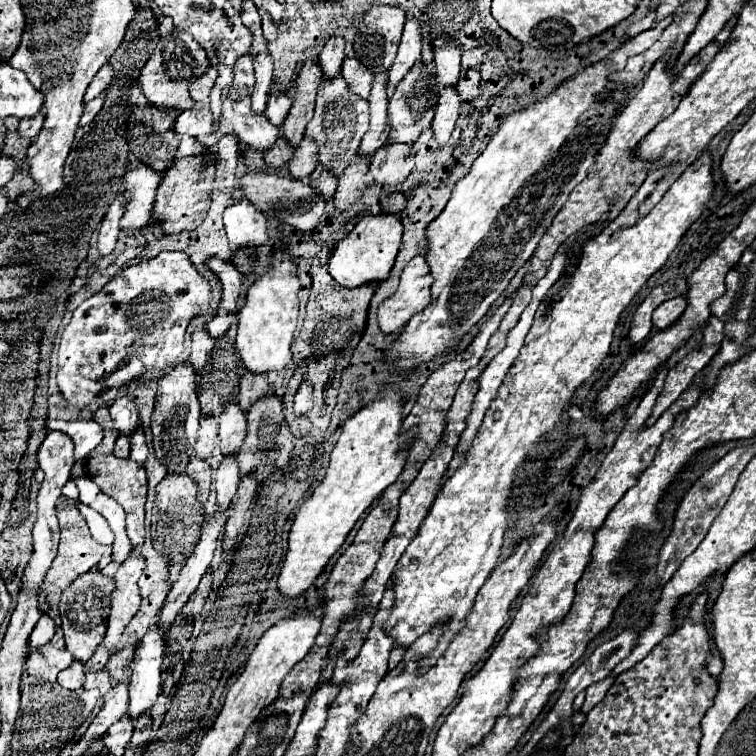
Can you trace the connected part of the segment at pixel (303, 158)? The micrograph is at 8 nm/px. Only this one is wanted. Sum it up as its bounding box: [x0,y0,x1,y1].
[287,139,319,179]

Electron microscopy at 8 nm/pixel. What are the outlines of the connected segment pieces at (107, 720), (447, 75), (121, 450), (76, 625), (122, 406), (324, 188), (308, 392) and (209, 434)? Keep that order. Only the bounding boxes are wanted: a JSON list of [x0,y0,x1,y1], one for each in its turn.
[[89,681,129,733],[435,43,461,85],[115,435,131,459],[59,571,115,661],[109,397,139,435],[309,169,337,199],[294,382,313,416],[195,415,217,459]]

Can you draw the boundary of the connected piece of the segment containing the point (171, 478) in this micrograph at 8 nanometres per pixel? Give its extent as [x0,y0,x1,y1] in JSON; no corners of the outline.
[151,473,205,565]

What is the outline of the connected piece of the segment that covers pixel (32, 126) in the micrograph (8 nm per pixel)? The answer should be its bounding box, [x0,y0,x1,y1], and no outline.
[17,113,43,139]

